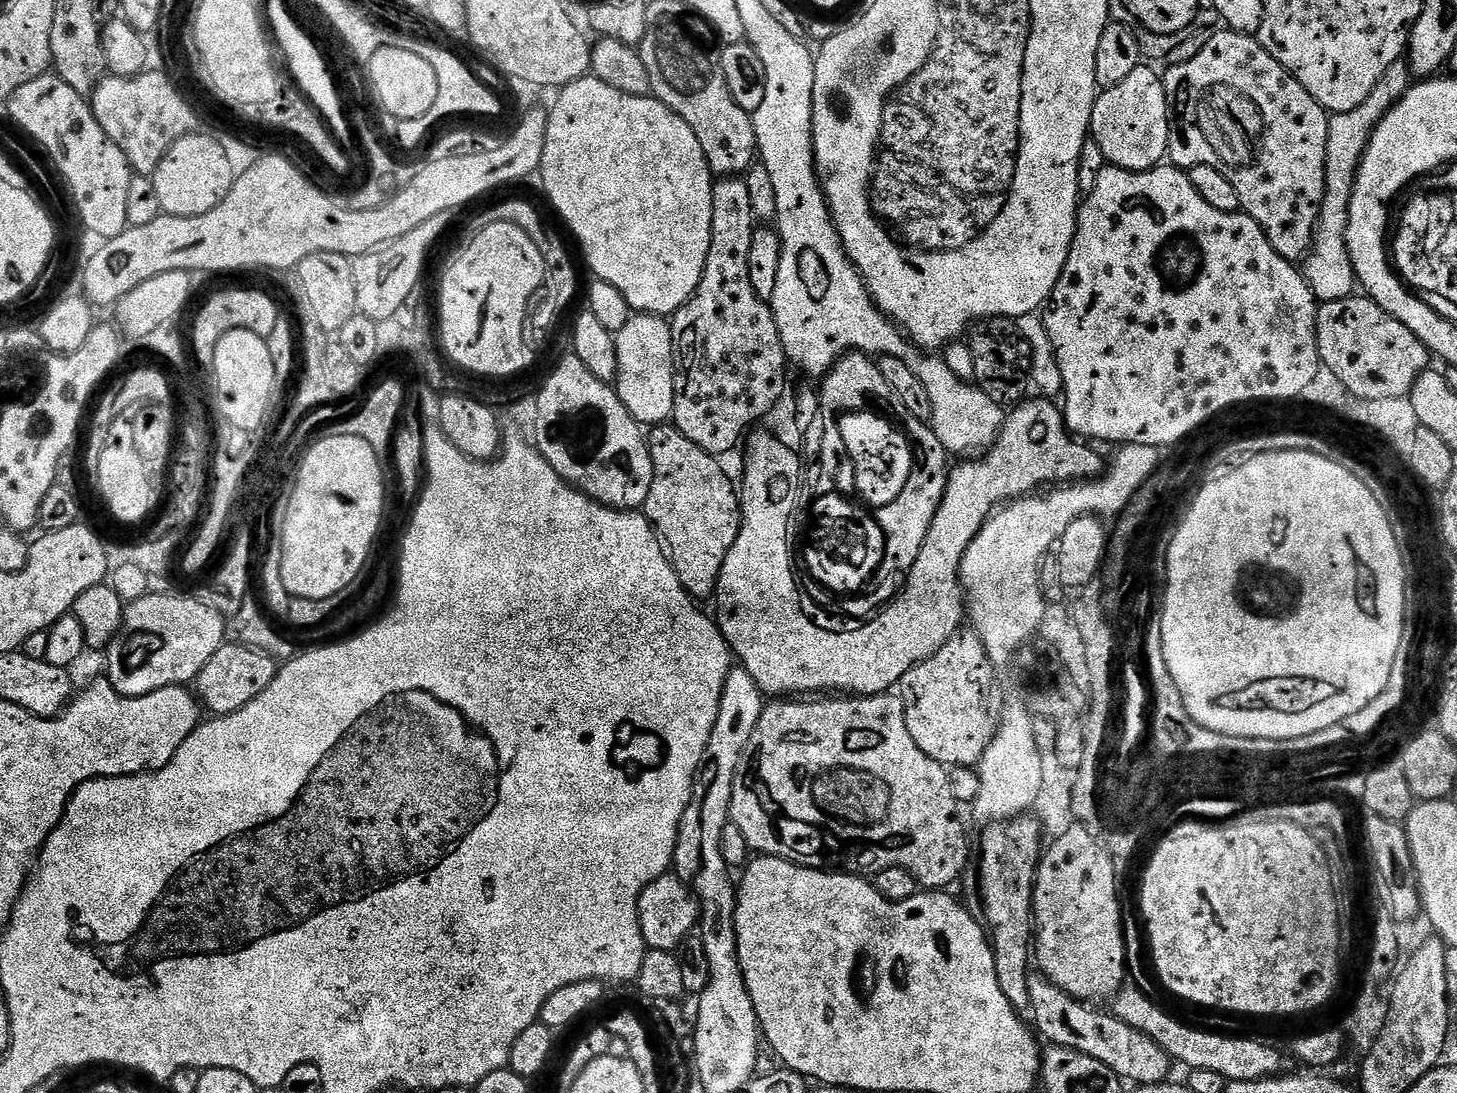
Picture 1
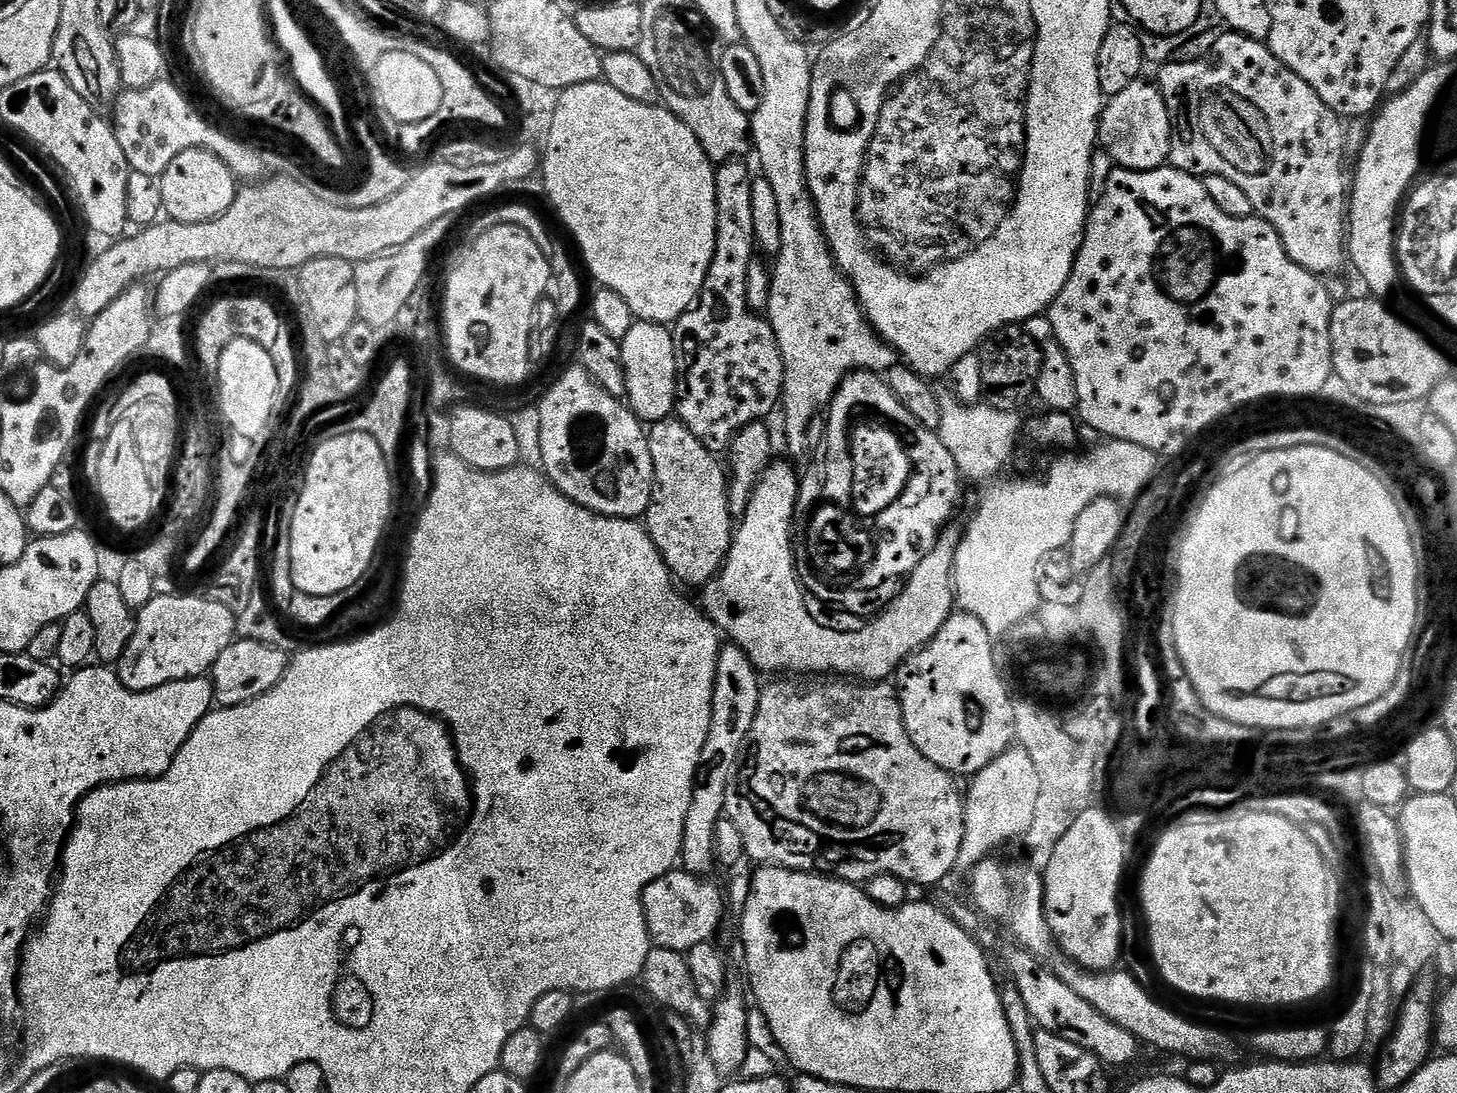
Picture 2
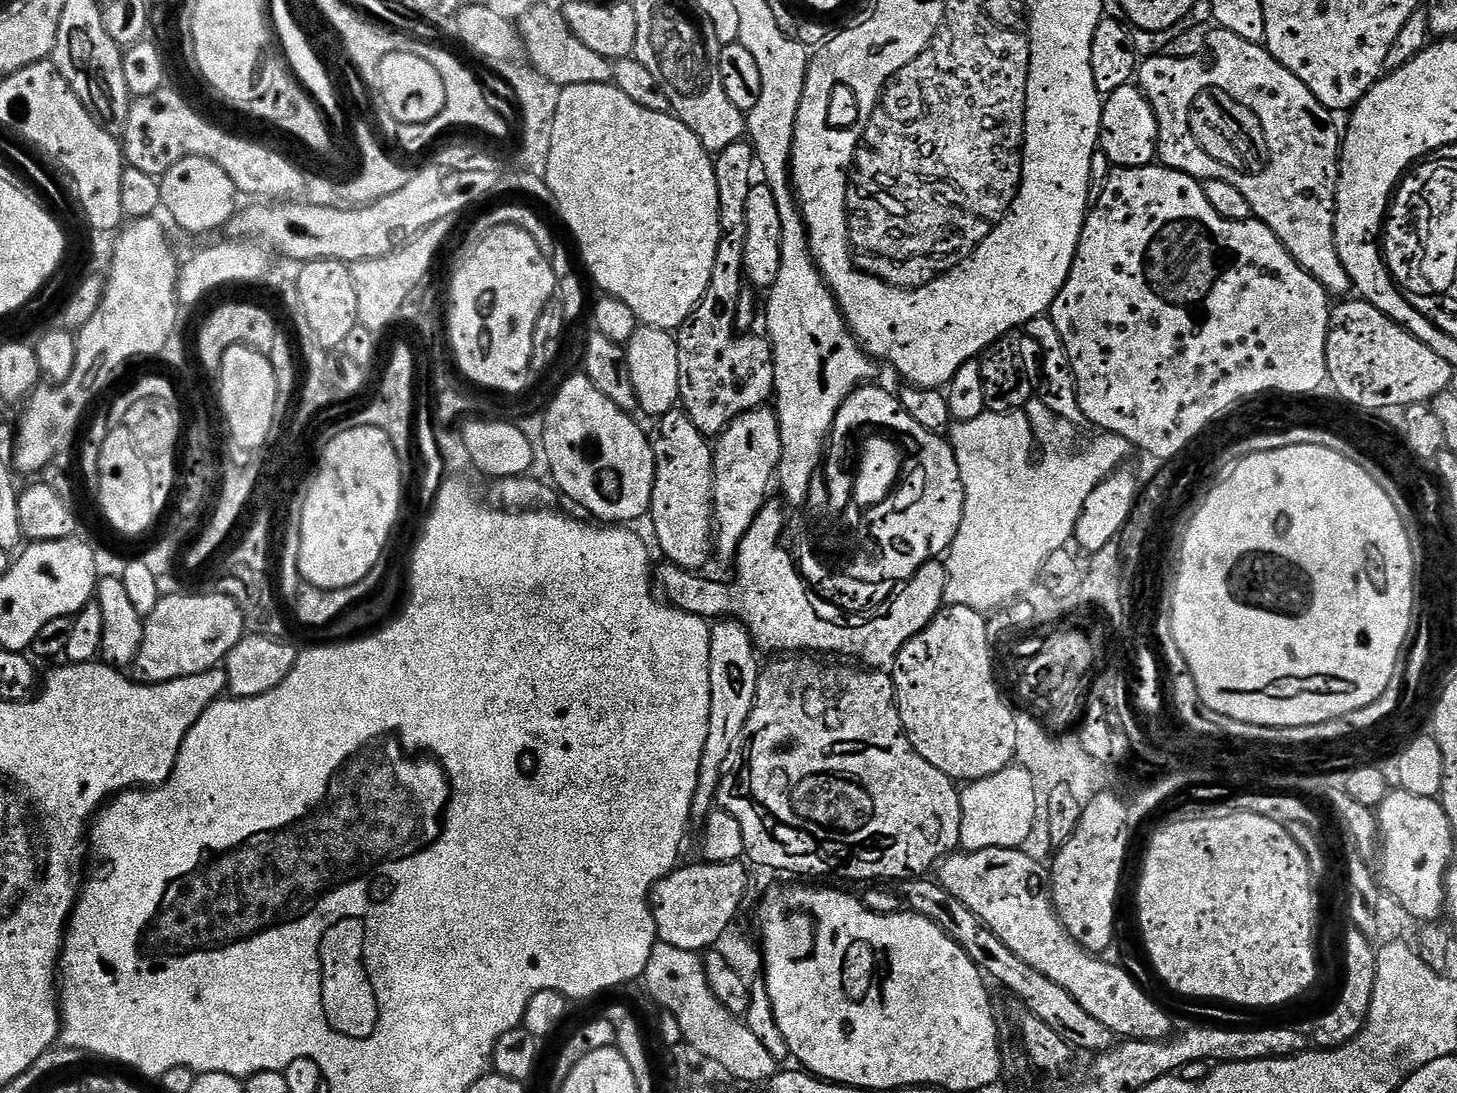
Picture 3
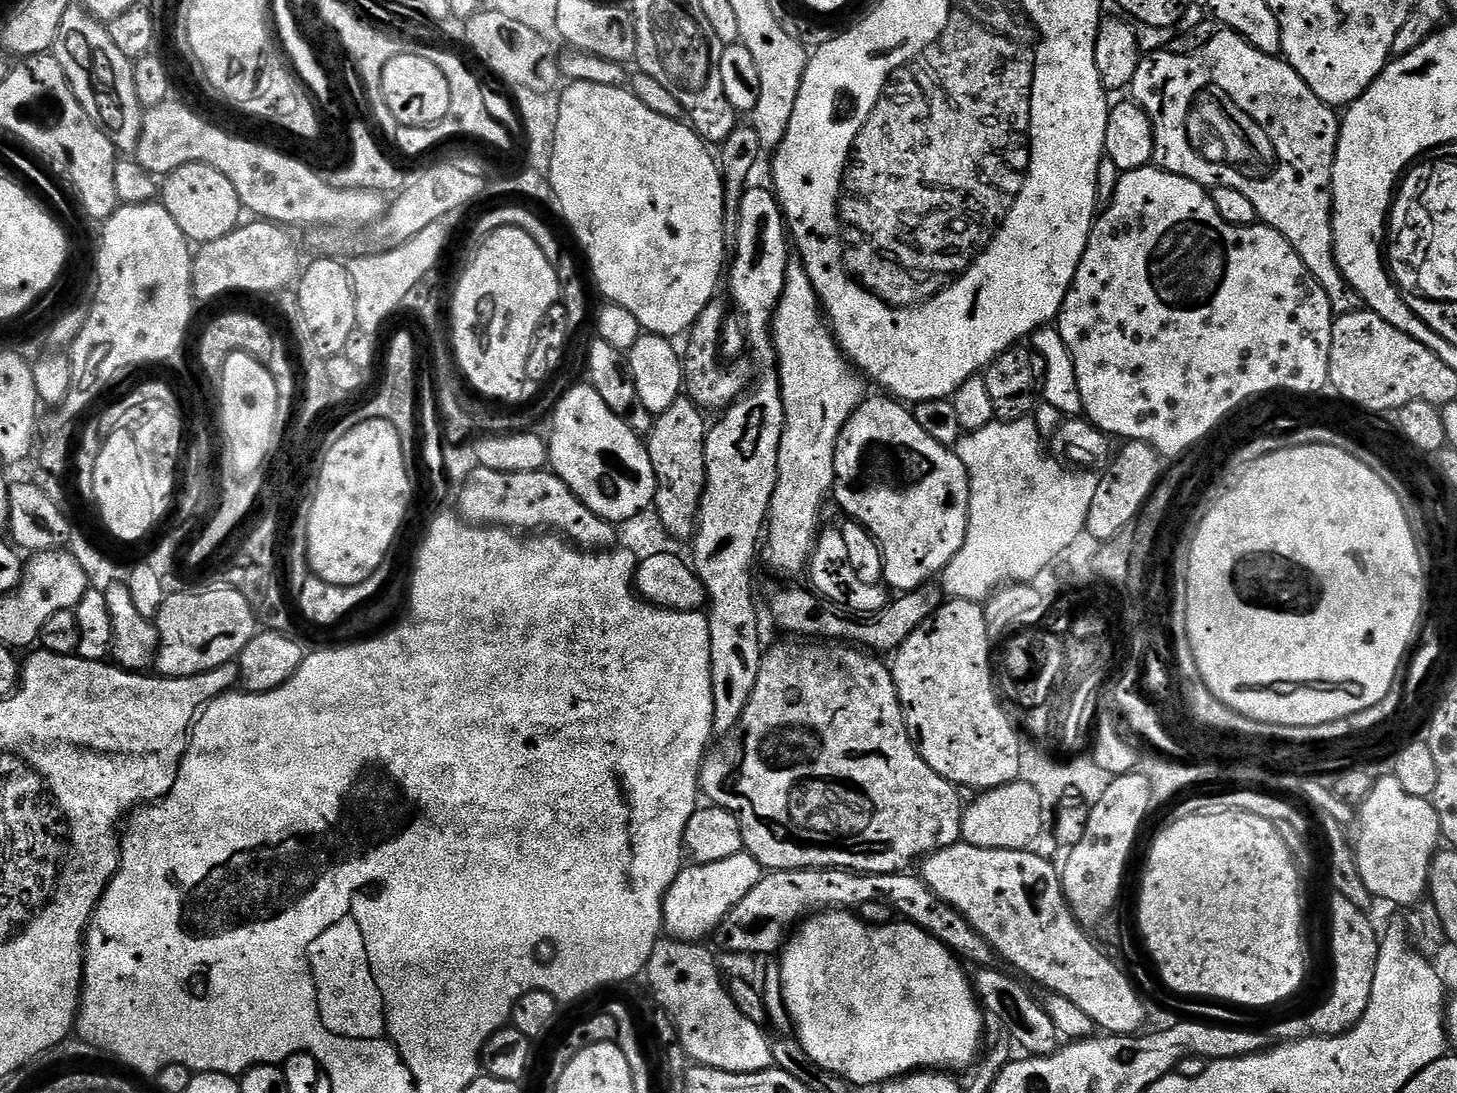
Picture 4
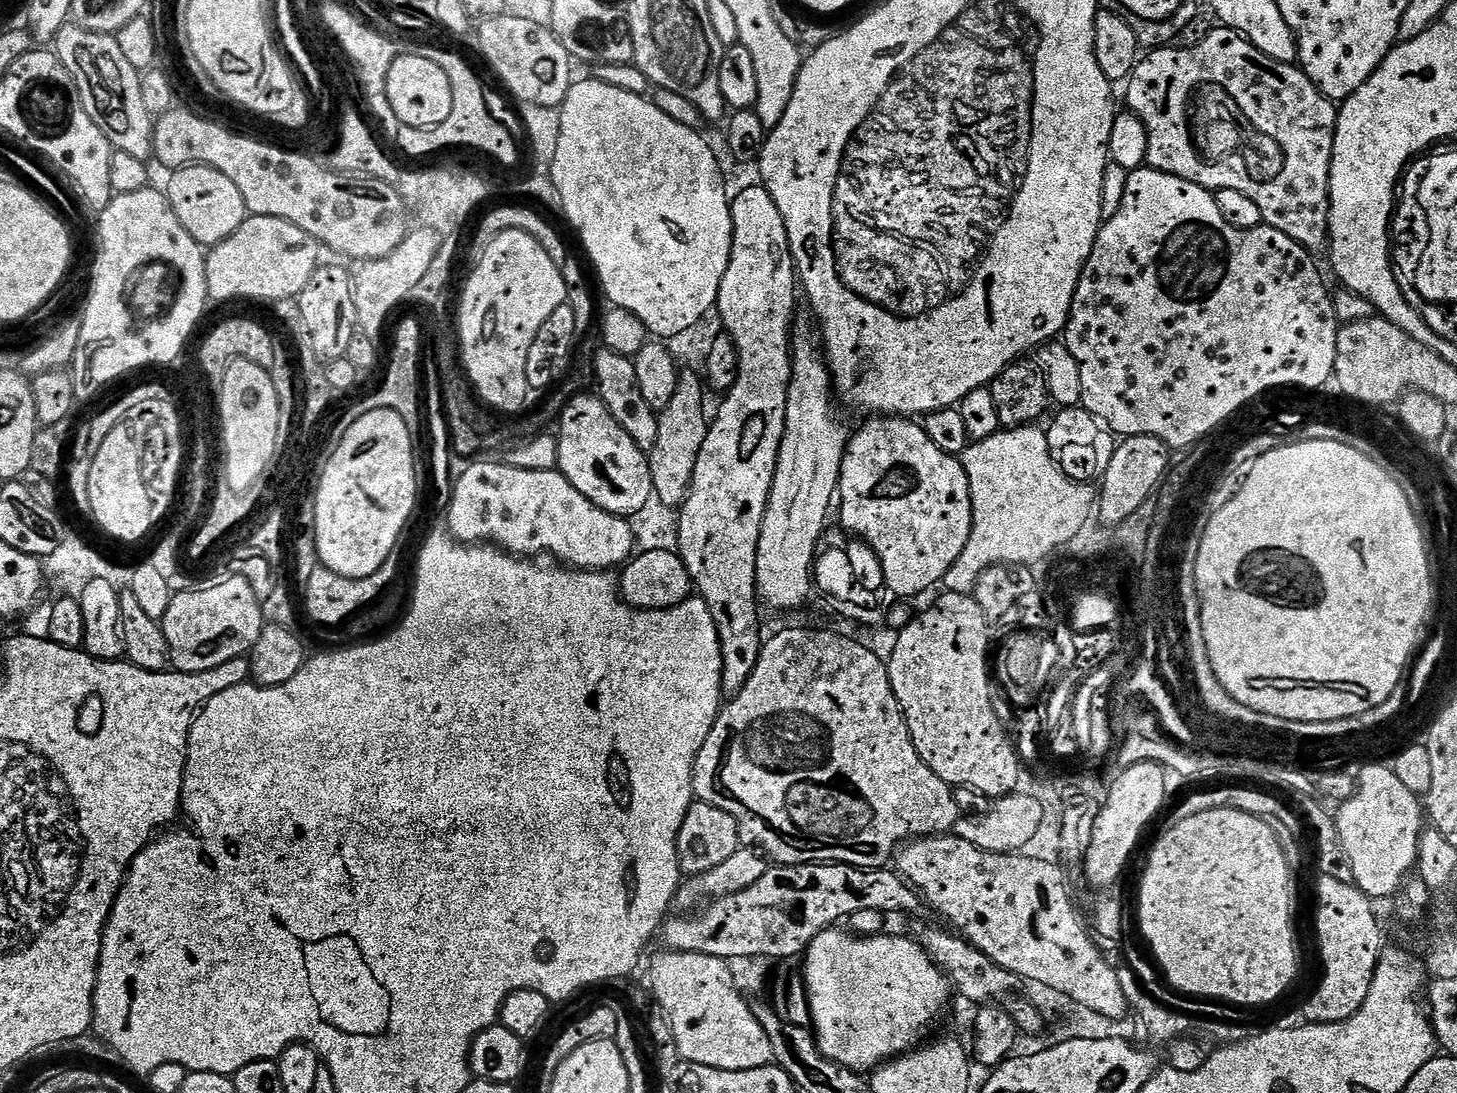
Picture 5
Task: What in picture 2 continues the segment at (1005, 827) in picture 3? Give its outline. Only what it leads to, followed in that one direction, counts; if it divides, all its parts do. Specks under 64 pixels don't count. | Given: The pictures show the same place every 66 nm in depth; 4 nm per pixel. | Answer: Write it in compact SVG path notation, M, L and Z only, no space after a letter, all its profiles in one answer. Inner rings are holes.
M1013 746L1003 752L990 766L986 766L966 788L964 801L964 833L962 850L958 850L956 872L971 874L993 855L995 848L1008 844L1011 840L1024 838L1034 820L1034 806L1037 805L1039 780L1038 765L1031 761L1023 746Z

